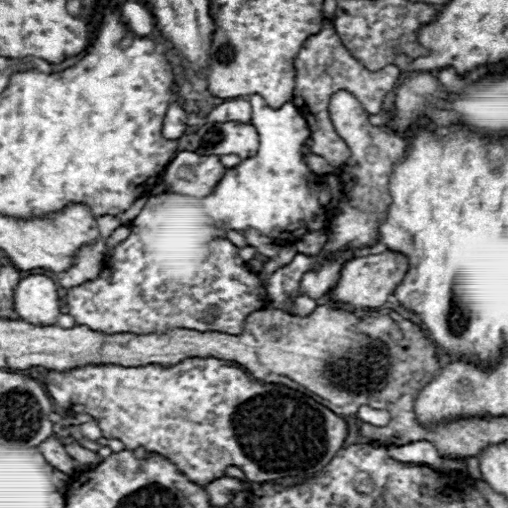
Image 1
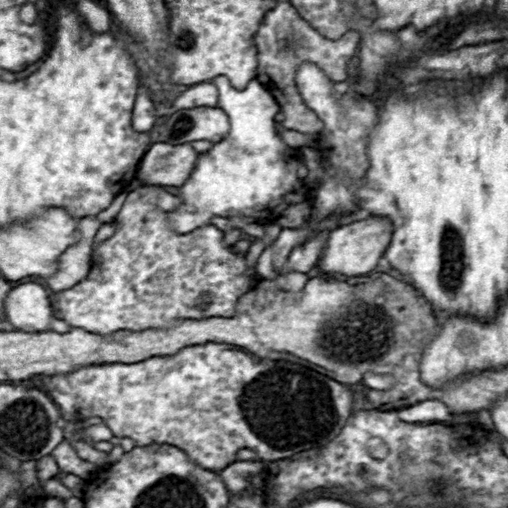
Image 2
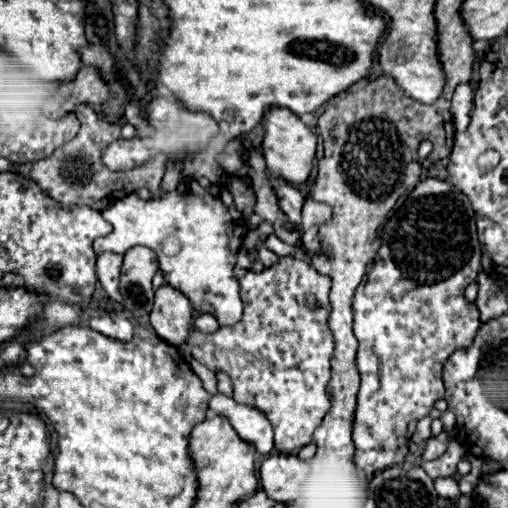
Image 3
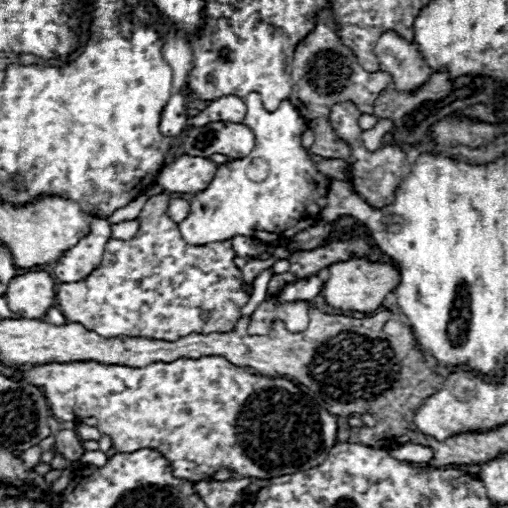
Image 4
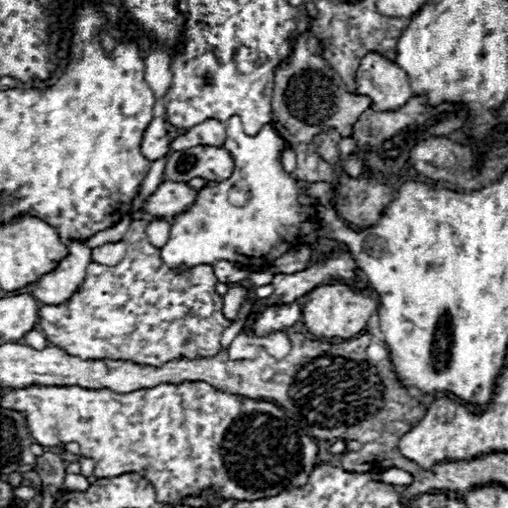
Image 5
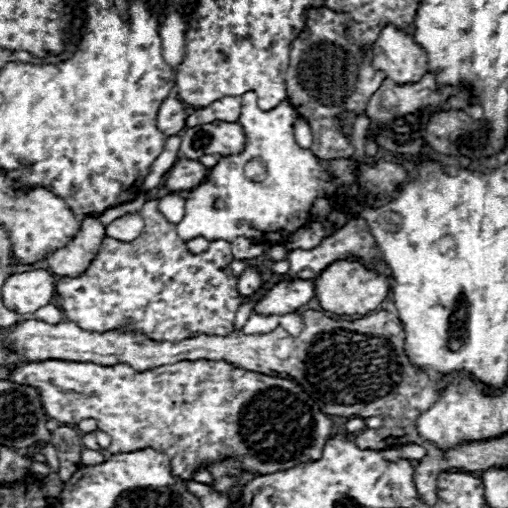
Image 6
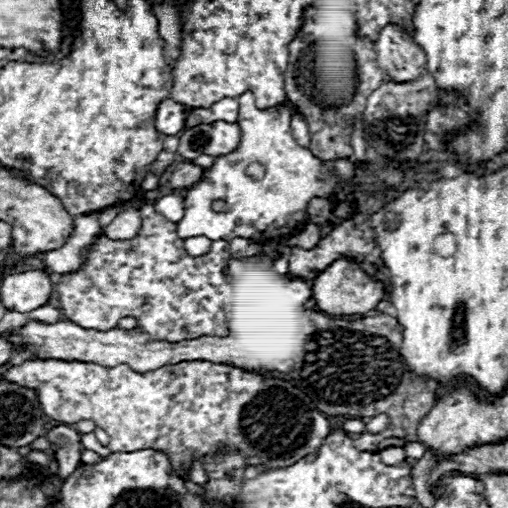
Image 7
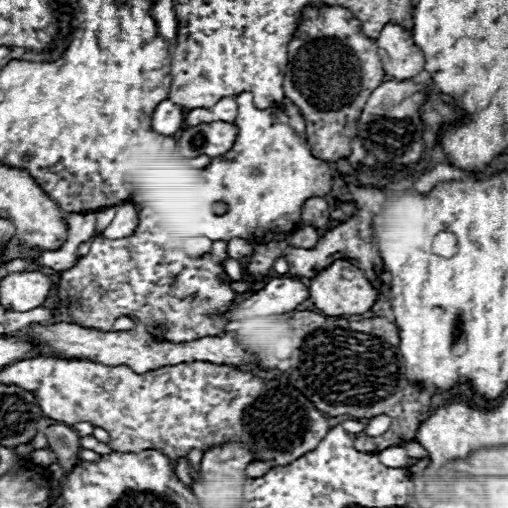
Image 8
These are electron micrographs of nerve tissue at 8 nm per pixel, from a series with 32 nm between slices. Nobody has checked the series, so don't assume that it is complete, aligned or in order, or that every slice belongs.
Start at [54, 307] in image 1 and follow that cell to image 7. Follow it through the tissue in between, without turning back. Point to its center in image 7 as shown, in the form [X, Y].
[23, 292]

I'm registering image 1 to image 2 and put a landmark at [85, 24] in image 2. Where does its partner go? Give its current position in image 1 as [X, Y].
[128, 25]

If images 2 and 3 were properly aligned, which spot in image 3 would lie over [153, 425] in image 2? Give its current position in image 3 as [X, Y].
[425, 375]

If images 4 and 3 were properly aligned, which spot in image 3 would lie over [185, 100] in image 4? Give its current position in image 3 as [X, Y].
[96, 314]

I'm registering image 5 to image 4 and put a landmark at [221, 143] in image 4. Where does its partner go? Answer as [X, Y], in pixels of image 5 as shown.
[204, 167]

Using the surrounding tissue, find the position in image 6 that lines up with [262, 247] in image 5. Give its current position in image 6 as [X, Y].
[279, 223]

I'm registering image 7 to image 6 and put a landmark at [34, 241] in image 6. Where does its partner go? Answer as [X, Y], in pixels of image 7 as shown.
[34, 241]

